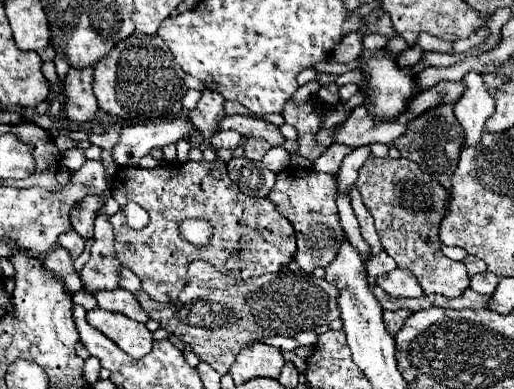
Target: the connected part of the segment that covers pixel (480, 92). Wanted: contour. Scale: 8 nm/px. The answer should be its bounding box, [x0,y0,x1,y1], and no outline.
[455,72,495,146]

